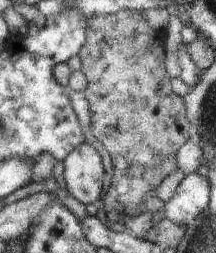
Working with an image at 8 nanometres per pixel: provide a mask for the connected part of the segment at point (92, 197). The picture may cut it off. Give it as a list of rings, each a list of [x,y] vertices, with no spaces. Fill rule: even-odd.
[[[83,142],[64,159],[63,178],[67,191],[85,205],[99,200],[105,175],[99,152]]]

